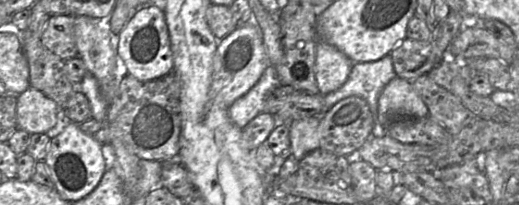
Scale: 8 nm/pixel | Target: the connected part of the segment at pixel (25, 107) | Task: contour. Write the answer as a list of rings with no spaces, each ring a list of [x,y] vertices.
[[[31,86],[17,95],[18,129],[29,134],[48,133],[62,119],[62,109],[51,98]]]

